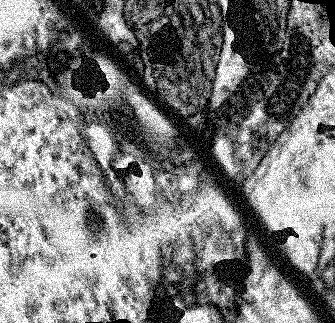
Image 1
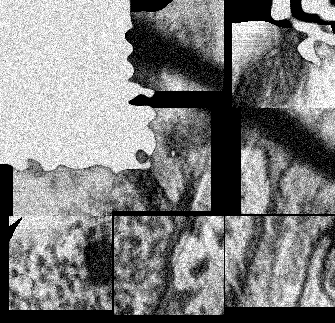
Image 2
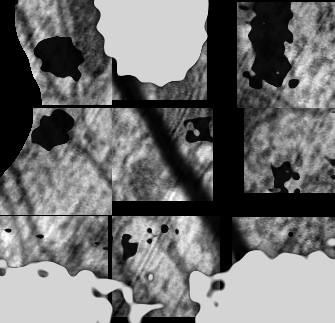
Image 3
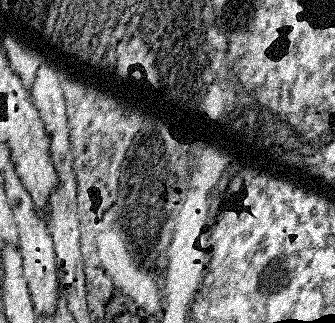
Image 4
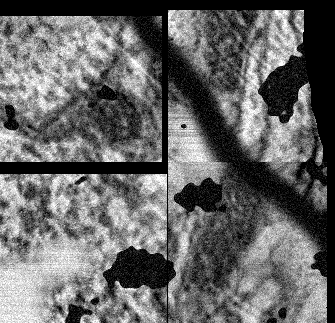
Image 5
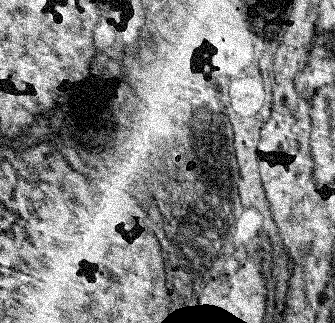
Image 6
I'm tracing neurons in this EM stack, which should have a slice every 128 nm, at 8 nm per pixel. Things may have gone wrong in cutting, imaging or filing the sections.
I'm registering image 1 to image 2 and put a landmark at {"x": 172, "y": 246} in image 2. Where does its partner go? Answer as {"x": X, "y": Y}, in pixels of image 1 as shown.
{"x": 163, "y": 266}

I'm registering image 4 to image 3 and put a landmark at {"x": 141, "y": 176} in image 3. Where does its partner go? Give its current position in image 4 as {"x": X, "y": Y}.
{"x": 144, "y": 182}

